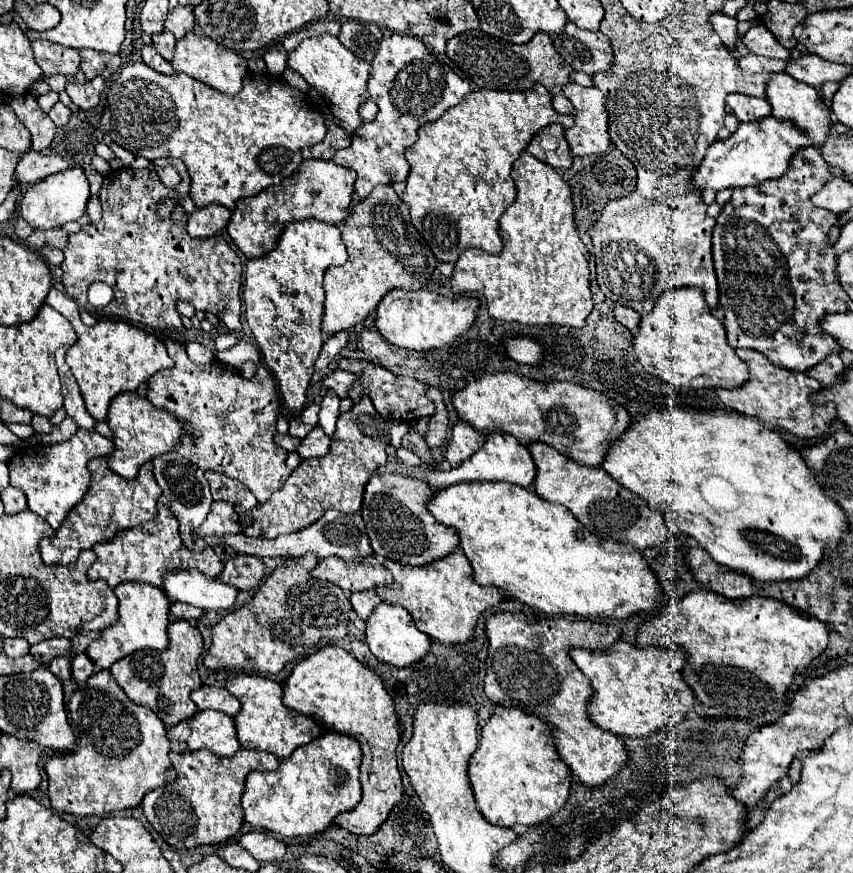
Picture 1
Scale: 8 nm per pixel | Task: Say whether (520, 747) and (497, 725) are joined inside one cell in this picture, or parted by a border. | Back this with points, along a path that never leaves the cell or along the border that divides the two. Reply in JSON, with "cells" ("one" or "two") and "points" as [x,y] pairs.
{"cells":"one","points":[[509,736]]}

